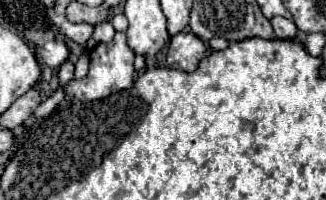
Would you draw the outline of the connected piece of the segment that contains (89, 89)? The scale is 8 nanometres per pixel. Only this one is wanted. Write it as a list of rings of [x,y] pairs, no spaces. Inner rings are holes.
[[[116,32],[110,42],[102,42],[90,52],[88,76],[82,80],[72,80],[66,86],[66,94],[72,98],[78,98],[82,102],[90,102],[90,100],[100,100],[100,98],[106,98],[114,92],[126,90],[134,82],[134,66],[132,64],[134,64],[134,52],[126,44],[126,34]]]

